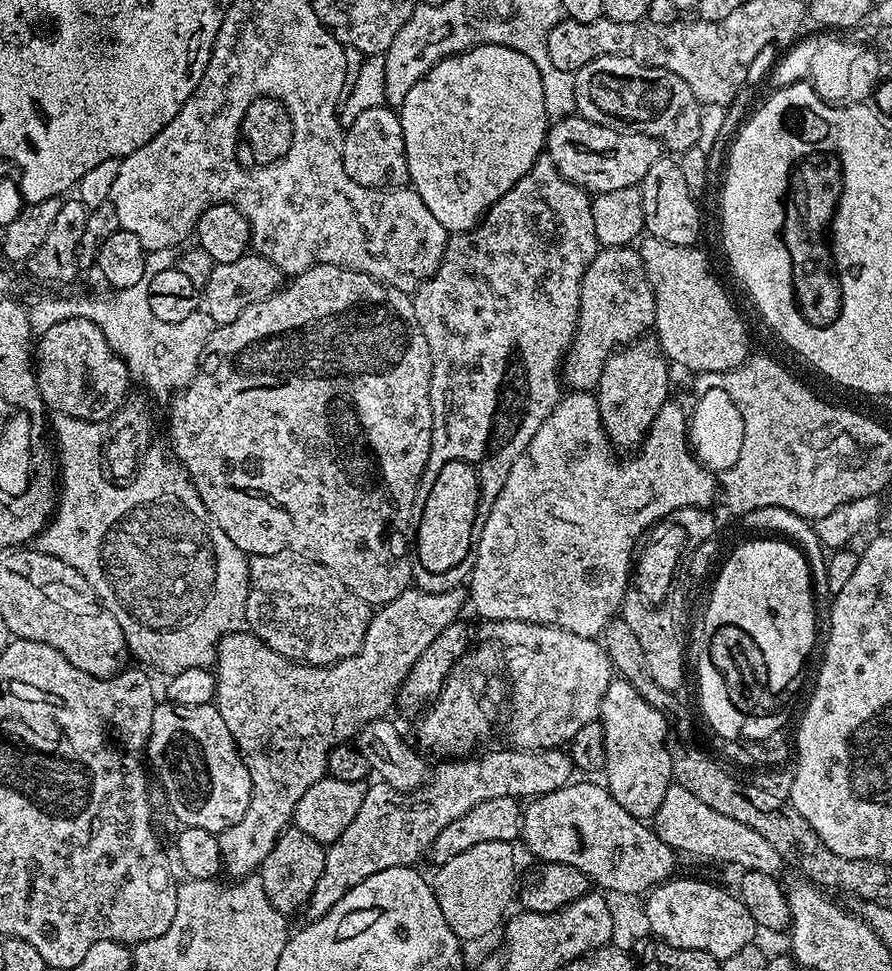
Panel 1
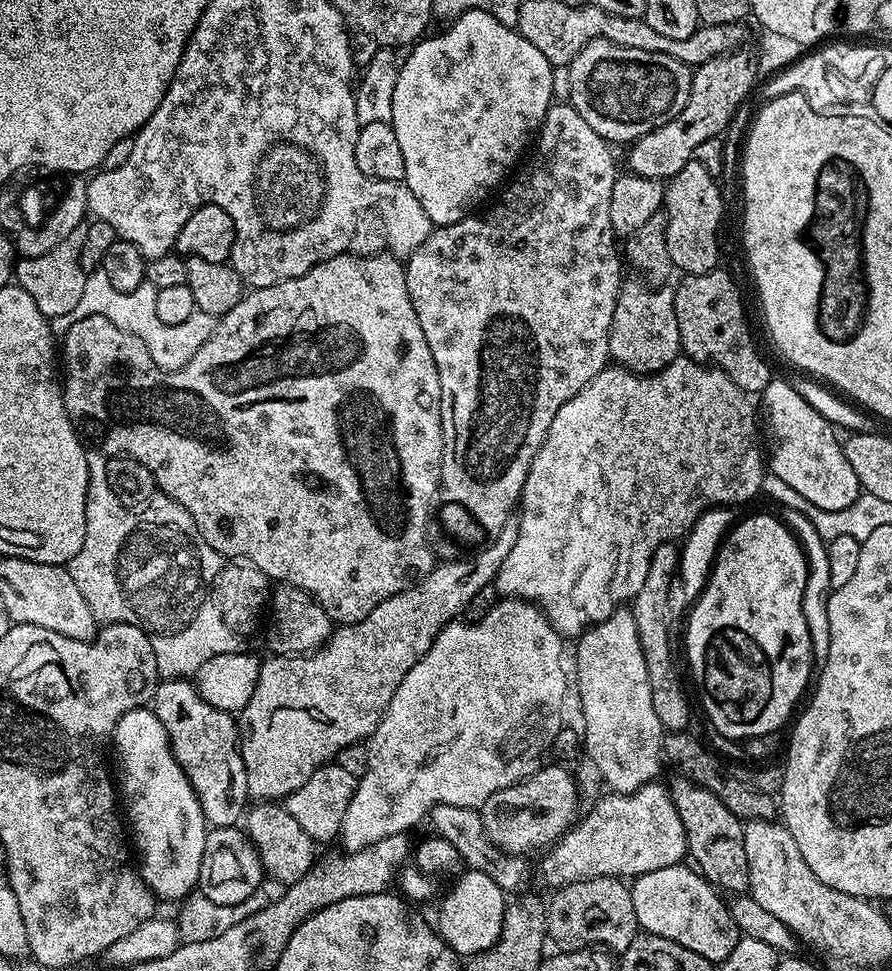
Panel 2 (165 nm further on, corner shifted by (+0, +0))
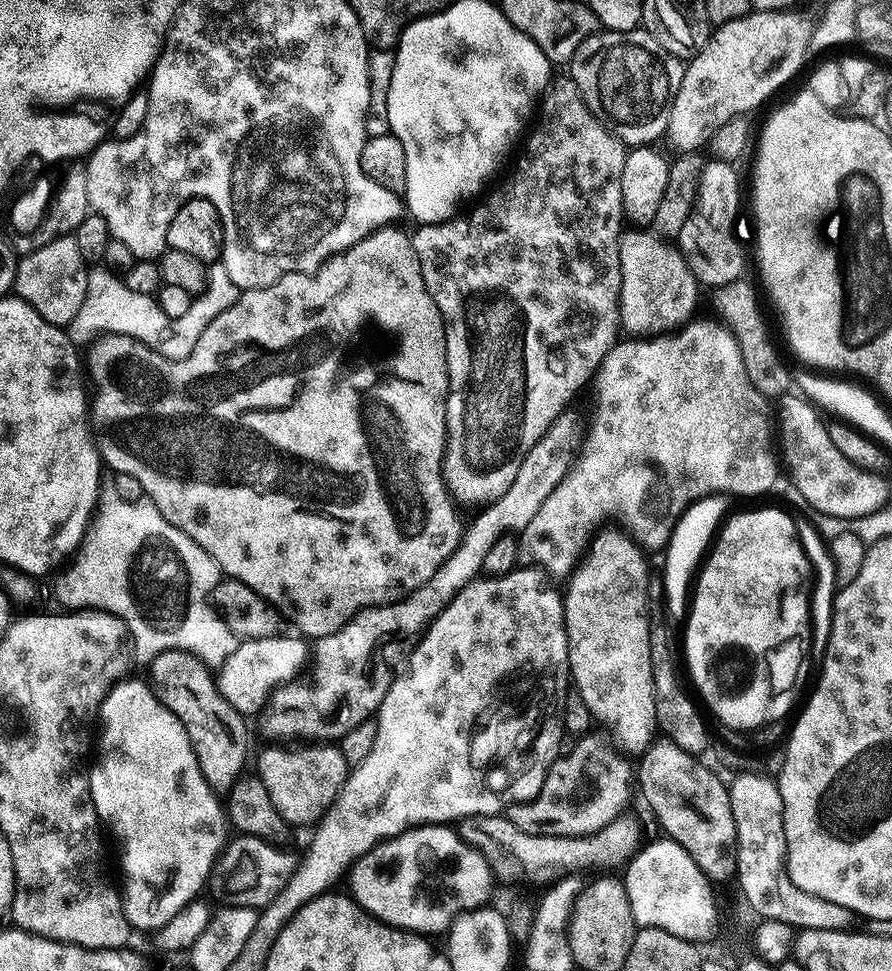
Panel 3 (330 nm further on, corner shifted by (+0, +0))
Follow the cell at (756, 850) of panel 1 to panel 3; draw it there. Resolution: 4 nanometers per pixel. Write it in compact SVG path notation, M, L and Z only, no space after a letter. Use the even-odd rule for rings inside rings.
M631 814L619 816L602 830L589 836L535 836L518 830L507 815L467 816L459 821L460 837L471 848L477 848L486 858L493 877L500 882L520 882L523 876L532 880L559 878L576 870L576 867L588 868L594 864L620 864L632 859L641 847L640 832L636 829L636 820Z

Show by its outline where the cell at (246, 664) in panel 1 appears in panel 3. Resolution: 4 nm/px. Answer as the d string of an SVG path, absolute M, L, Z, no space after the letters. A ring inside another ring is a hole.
M569 410L558 414L558 418L554 418L550 430L546 430L546 434L542 434L542 438L538 438L538 442L534 442L530 454L526 454L526 458L522 458L522 466L518 466L518 474L514 477L514 482L510 482L510 490L506 490L497 500L492 501L482 511L479 511L482 513L477 516L476 521L469 528L467 525L463 531L460 545L454 554L436 571L434 578L430 578L430 582L426 582L418 590L412 592L412 595L405 596L403 600L397 600L394 604L383 604L358 613L345 628L333 636L319 637L314 644L314 664L316 660L316 666L312 674L312 685L293 682L283 688L277 688L265 707L262 713L264 732L266 735L272 736L268 738L304 736L300 738L308 742L336 742L350 730L354 730L354 726L358 726L358 722L373 719L380 711L382 698L386 698L386 694L390 690L394 669L416 647L417 642L424 635L424 631L438 618L438 614L442 614L442 610L446 610L446 606L450 606L452 599L471 580L475 580L481 575L490 546L494 546L494 542L498 538L523 531L526 526L530 526L530 518L534 518L534 514L538 514L542 502L546 502L546 498L550 498L554 486L558 486L558 482L562 482L562 478L566 478L566 474L576 463L576 457L580 455L584 446L585 435L586 420L584 424L582 413Z

